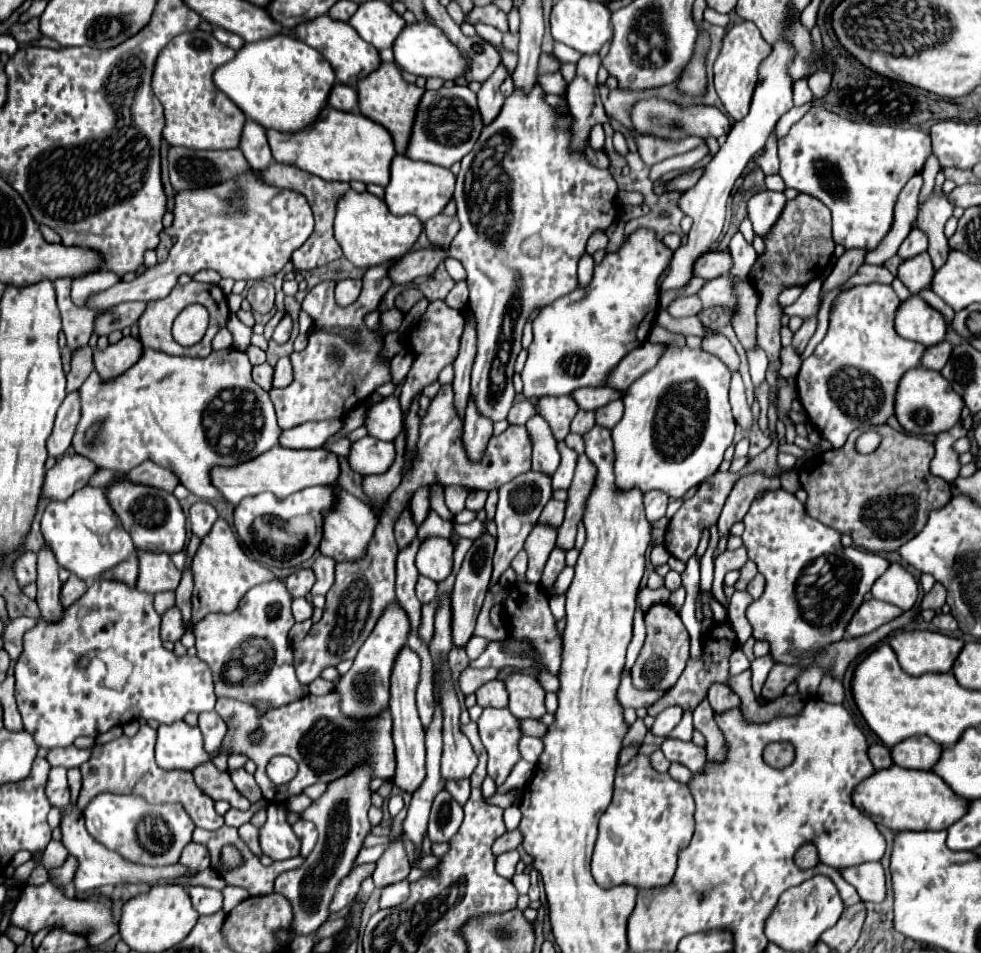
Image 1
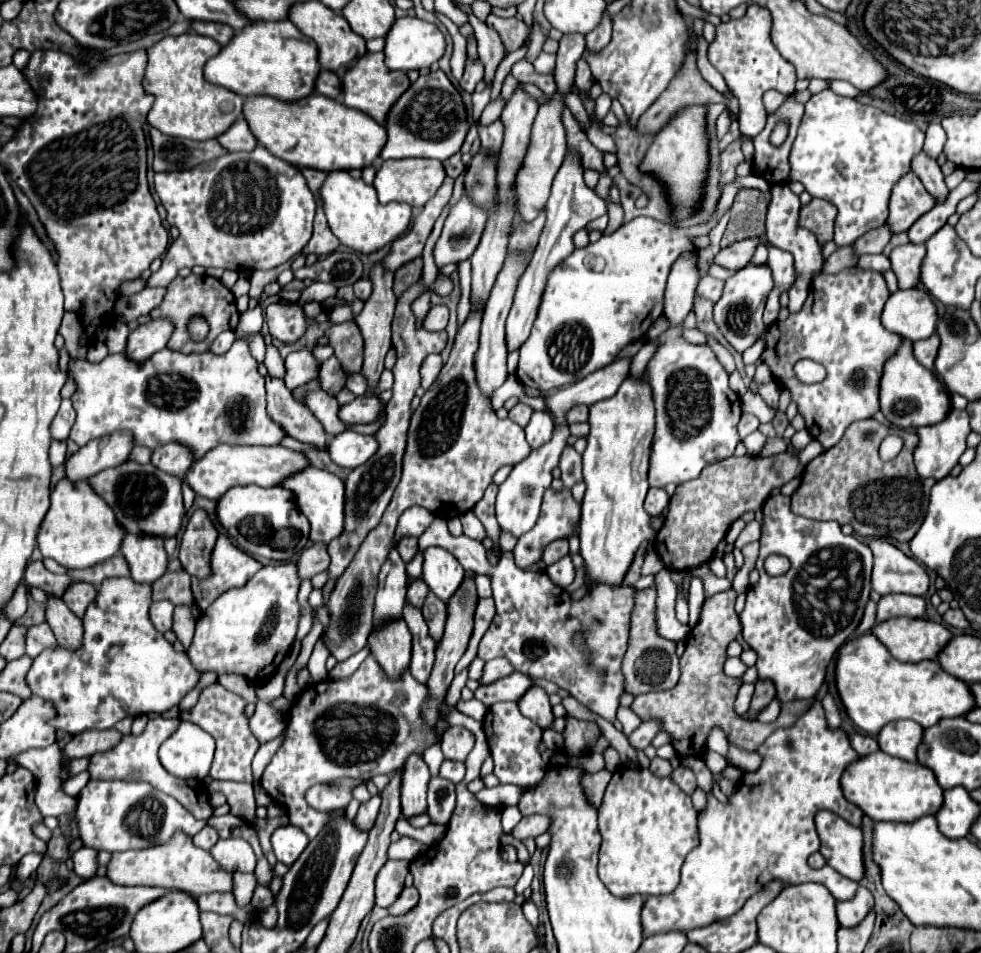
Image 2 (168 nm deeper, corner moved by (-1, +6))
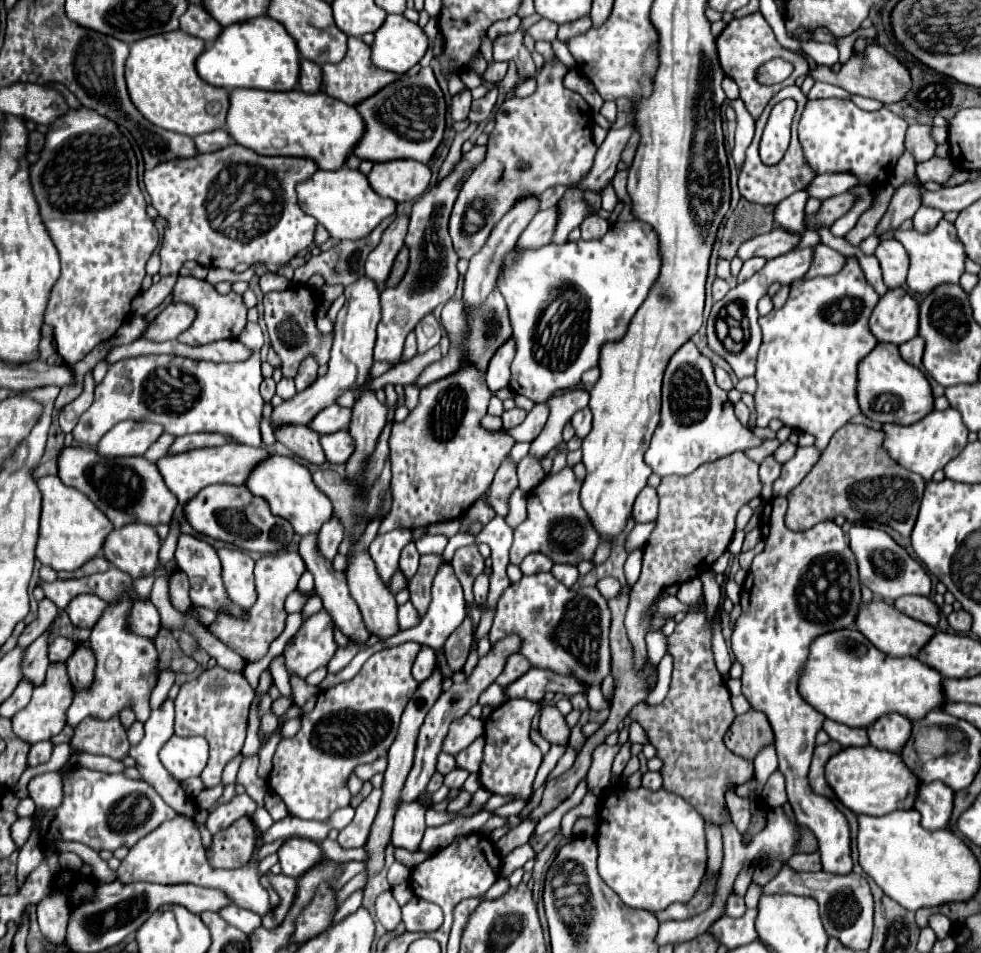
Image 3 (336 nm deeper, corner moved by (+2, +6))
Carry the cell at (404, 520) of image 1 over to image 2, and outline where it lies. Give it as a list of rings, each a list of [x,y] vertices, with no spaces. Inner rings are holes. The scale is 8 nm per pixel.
[[[404,538],[398,542],[398,552],[404,562],[410,562],[418,552],[418,540],[416,538]]]

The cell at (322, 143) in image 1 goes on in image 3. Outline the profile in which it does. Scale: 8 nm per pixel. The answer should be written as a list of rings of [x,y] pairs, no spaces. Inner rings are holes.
[[[231,90],[231,108],[227,114],[225,128],[229,134],[233,134],[235,142],[241,146],[247,146],[263,156],[299,156],[299,158],[311,158],[317,168],[321,170],[339,170],[343,168],[349,154],[355,150],[357,142],[365,134],[365,122],[361,114],[353,106],[345,106],[345,102],[335,100],[327,96],[325,92],[317,94],[305,94],[301,90],[291,92],[267,92],[267,90]]]

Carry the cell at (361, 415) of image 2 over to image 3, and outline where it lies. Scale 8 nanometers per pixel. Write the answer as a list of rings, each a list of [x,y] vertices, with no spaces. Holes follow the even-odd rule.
[[[339,404],[327,406],[325,410],[321,410],[317,414],[317,418],[311,420],[313,430],[317,430],[319,434],[333,434],[339,430],[347,430],[353,418],[353,410],[351,408],[343,408]]]

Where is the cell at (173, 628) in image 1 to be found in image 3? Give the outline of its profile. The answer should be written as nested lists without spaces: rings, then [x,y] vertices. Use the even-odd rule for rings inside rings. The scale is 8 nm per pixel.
[[[137,600],[129,616],[129,628],[145,638],[155,638],[161,628],[161,618],[151,600]]]

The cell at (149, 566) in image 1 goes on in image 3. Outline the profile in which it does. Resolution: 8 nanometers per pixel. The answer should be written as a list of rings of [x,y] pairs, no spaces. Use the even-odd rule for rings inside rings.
[[[123,526],[109,534],[103,546],[105,558],[133,580],[155,572],[161,540],[153,526]]]

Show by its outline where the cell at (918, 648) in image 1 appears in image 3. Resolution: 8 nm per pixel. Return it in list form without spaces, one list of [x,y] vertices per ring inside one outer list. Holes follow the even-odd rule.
[[[871,600],[869,604],[861,606],[861,614],[857,614],[855,628],[877,650],[881,650],[881,652],[885,652],[889,656],[917,656],[937,632],[933,626],[925,626],[925,622],[913,620],[907,614],[901,614],[899,610],[895,610],[891,604],[887,604],[883,600]]]

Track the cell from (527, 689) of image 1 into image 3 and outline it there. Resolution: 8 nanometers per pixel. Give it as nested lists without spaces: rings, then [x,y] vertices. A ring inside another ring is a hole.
[[[541,704],[539,708],[539,732],[551,744],[567,744],[569,728],[565,724],[563,714],[549,704]]]

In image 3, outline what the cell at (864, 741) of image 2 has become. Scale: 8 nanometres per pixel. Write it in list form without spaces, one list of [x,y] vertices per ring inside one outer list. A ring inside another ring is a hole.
[[[825,720],[823,730],[829,734],[829,738],[837,740],[843,748],[867,746],[869,744],[867,730],[861,730],[861,728],[849,728],[845,724],[839,724],[839,722],[833,722],[833,720]]]

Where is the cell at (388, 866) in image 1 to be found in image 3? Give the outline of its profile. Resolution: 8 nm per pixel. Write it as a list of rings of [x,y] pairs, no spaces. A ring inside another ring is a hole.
[[[385,890],[377,896],[375,916],[385,926],[385,930],[395,930],[395,926],[401,922],[401,908],[397,900],[393,898],[391,890]]]

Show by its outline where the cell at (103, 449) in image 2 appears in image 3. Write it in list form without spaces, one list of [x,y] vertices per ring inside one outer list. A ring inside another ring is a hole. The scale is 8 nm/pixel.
[[[121,422],[101,438],[95,450],[103,458],[143,456],[161,432],[161,426],[153,426],[151,422]]]

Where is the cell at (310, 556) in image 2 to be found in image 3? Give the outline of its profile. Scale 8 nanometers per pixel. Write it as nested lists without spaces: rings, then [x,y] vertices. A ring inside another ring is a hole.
[[[331,518],[329,522],[325,522],[325,526],[319,530],[319,544],[317,550],[325,560],[333,560],[337,554],[337,546],[341,542],[343,534],[341,534],[341,526],[337,526],[337,520]]]

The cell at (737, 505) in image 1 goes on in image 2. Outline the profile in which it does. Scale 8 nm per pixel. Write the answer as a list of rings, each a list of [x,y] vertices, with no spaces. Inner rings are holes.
[[[722,540],[722,542],[718,544],[718,550],[716,550],[714,558],[710,560],[710,570],[712,570],[712,572],[718,576],[718,578],[724,578],[724,576],[726,576],[726,566],[724,566],[724,562],[722,562],[724,546],[726,546],[726,540]]]

